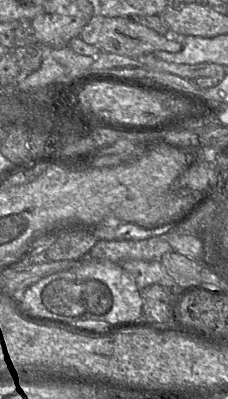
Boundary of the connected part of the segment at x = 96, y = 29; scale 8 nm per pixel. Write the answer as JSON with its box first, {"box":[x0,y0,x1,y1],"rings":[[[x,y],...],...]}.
{"box":[79,16,182,58],"rings":[[[95,16],[87,21],[79,37],[87,44],[97,47],[100,51],[132,58],[156,51],[174,53],[180,51],[182,47],[181,43],[173,38],[173,35],[161,35],[127,17]]]}

